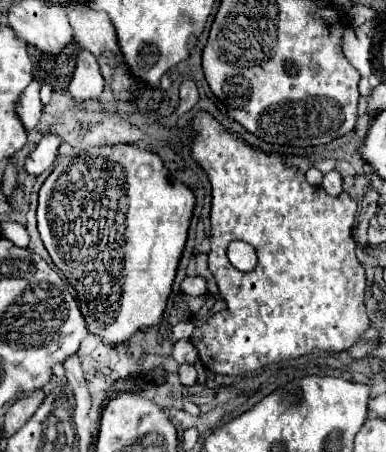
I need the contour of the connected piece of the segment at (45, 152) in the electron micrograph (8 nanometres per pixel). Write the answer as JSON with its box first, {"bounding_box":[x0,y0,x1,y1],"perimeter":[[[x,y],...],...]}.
{"bounding_box":[24,134,60,176],"perimeter":[[[46,134],[42,142],[36,146],[36,150],[26,158],[24,172],[30,176],[38,176],[44,170],[48,170],[58,156],[58,146],[60,146],[60,138],[54,134]]]}

